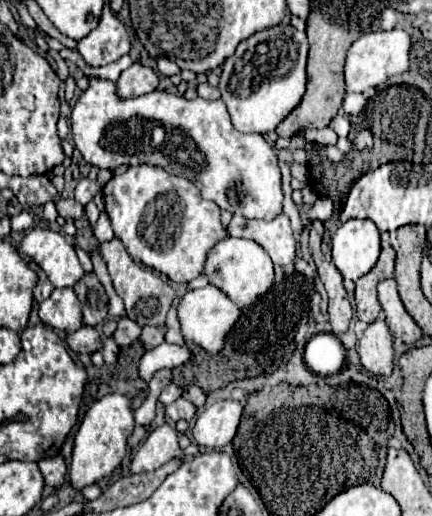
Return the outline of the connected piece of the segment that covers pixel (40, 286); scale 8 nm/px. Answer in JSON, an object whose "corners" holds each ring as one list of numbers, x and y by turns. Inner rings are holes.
{"corners":[[29,262,29,266,31,266,31,270,35,270,37,276,39,276,39,282,37,282,35,290,33,290,33,296,35,296,37,302,43,302,43,300,47,300,47,298,51,296,51,290,53,290,55,286,49,282,47,274,45,274,45,272,35,264,35,262]]}

